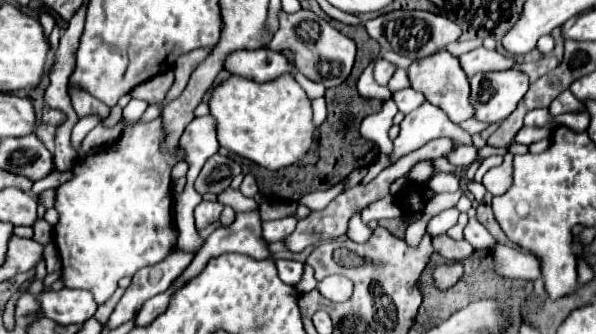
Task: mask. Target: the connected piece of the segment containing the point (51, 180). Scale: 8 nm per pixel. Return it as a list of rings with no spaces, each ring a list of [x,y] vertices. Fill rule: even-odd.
[[[56,169],[53,170],[47,177],[36,181],[31,191],[35,193],[35,195],[38,195],[44,190],[47,189],[55,189],[59,187],[61,184],[67,182],[71,178],[71,172],[59,172]]]

